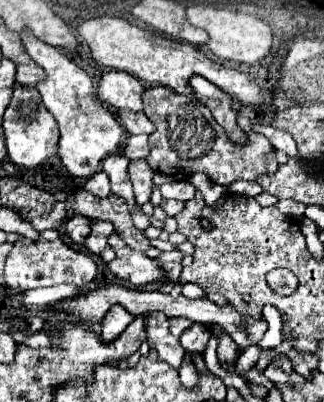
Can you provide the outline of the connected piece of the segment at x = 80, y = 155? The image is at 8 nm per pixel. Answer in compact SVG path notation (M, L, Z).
M23 32L21 38L27 54L47 74L45 82L39 82L39 86L35 88L39 90L39 94L43 96L43 104L59 124L59 158L63 166L75 178L91 178L107 156L119 154L123 150L129 132L117 122L117 114L109 110L103 102L99 102L93 78L81 66L77 66L71 58L61 54L61 50L41 42L33 34Z

